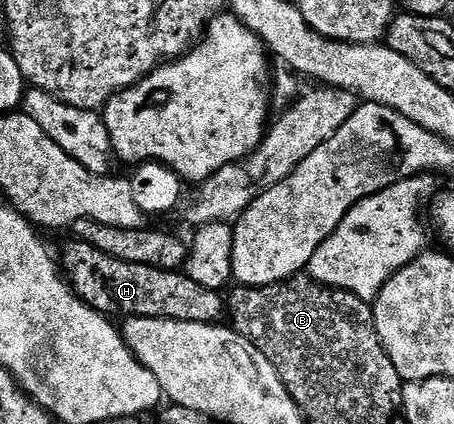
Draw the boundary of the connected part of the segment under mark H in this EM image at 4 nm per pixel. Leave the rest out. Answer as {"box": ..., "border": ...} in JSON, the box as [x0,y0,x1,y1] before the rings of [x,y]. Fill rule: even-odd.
{"box":[62,242,226,324],"border":[[[71,242],[64,248],[62,268],[72,289],[94,310],[109,318],[129,316],[161,316],[164,320],[202,322],[215,324],[226,316],[226,300],[219,291],[207,289],[194,282],[183,271],[171,272],[150,266],[138,266],[138,262],[122,262],[94,250],[94,246]]]}

